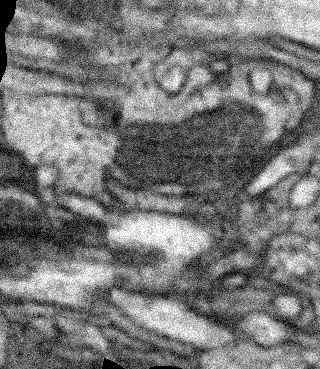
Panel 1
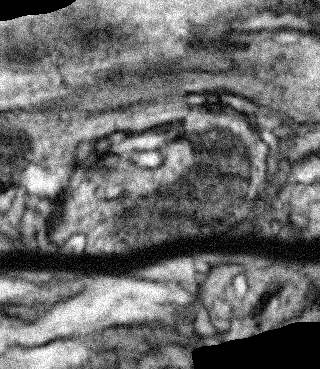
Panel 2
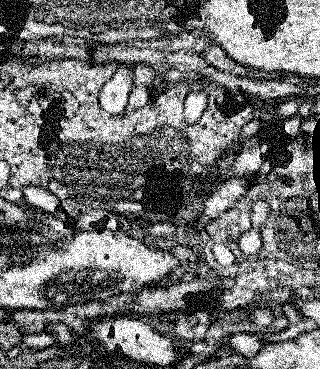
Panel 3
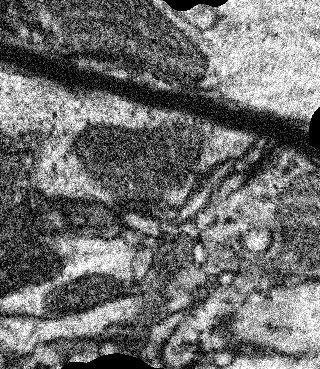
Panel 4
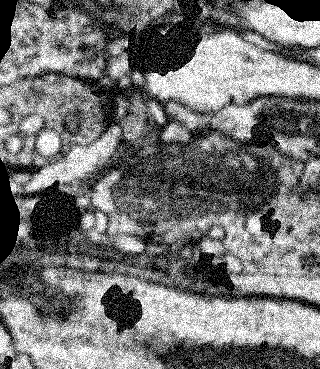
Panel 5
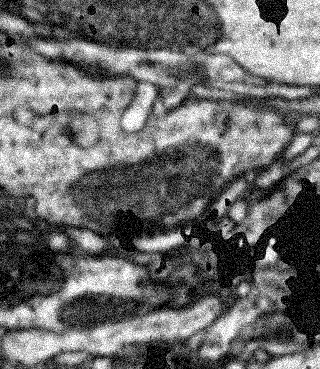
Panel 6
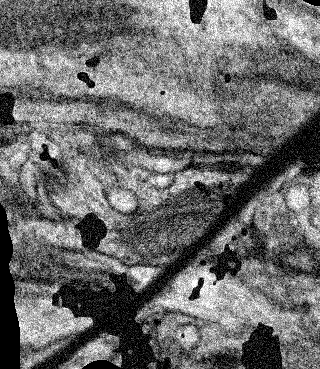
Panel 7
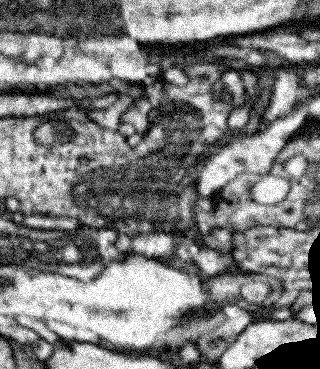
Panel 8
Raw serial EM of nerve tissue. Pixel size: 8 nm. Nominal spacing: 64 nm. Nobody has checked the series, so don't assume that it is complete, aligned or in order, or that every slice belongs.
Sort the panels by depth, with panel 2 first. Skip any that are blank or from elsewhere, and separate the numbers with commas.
2, 7, 5, 8, 1, 3, 6, 4

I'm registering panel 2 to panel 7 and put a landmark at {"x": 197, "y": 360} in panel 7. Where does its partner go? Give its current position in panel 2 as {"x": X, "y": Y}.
{"x": 246, "y": 312}

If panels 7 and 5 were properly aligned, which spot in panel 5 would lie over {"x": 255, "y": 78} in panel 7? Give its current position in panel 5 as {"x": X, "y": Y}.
{"x": 64, "y": 310}

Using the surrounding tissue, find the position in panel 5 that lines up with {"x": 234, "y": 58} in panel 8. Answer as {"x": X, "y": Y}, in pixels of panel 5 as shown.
{"x": 79, "y": 246}

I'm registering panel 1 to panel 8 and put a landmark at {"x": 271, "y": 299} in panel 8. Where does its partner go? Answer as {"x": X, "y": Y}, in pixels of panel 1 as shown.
{"x": 302, "y": 321}

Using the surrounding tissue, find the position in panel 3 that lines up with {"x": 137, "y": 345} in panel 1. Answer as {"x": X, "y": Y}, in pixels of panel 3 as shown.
{"x": 101, "y": 368}

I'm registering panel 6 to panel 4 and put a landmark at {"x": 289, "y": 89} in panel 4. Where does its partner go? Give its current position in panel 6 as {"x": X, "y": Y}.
{"x": 310, "y": 64}

